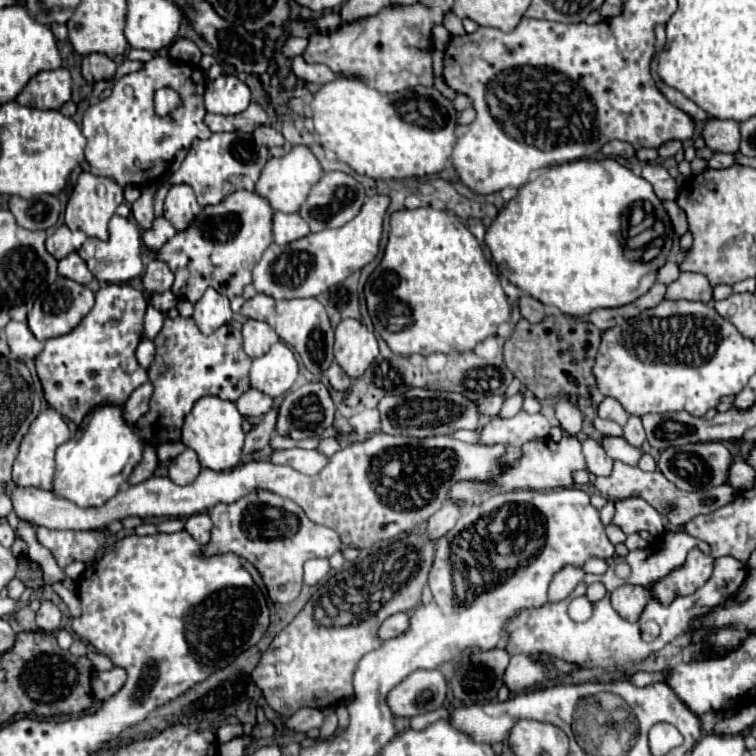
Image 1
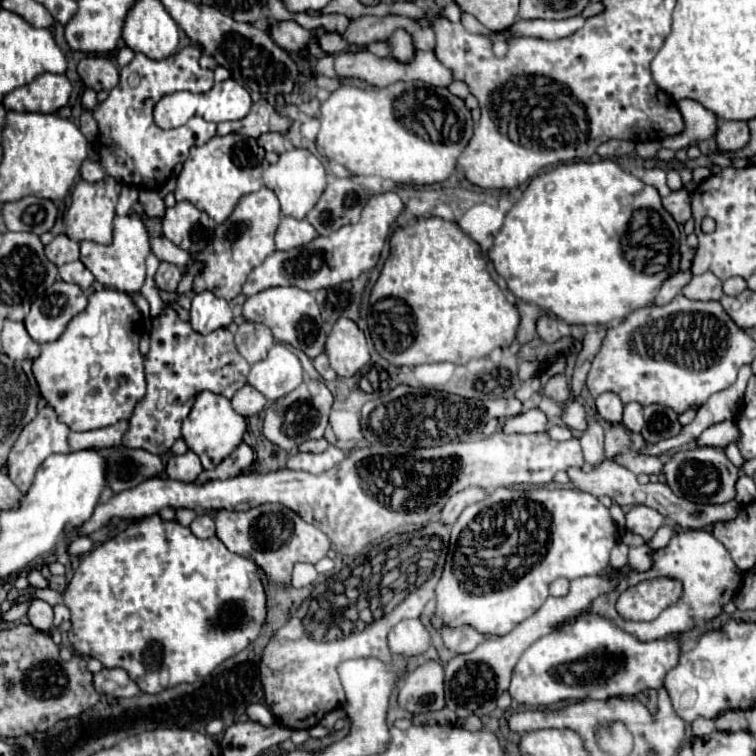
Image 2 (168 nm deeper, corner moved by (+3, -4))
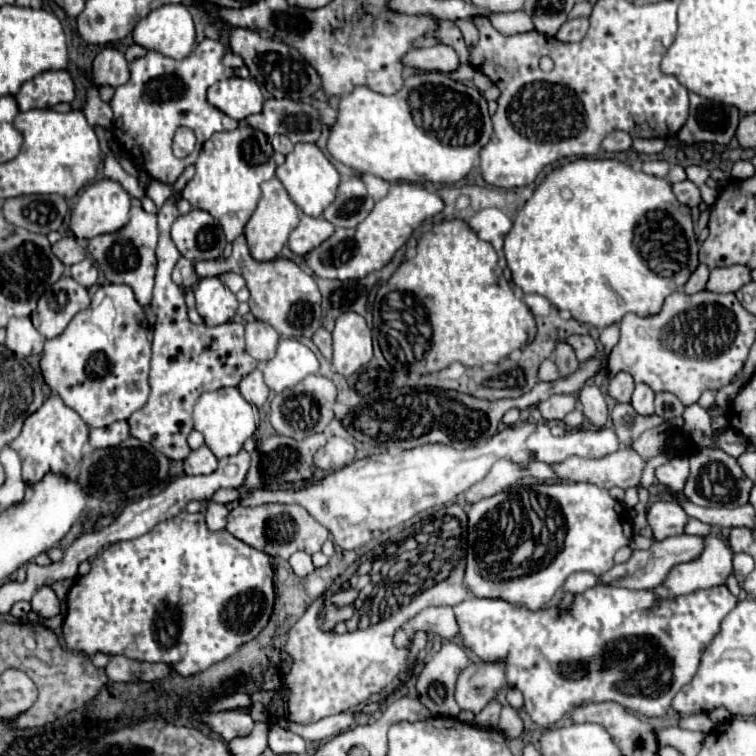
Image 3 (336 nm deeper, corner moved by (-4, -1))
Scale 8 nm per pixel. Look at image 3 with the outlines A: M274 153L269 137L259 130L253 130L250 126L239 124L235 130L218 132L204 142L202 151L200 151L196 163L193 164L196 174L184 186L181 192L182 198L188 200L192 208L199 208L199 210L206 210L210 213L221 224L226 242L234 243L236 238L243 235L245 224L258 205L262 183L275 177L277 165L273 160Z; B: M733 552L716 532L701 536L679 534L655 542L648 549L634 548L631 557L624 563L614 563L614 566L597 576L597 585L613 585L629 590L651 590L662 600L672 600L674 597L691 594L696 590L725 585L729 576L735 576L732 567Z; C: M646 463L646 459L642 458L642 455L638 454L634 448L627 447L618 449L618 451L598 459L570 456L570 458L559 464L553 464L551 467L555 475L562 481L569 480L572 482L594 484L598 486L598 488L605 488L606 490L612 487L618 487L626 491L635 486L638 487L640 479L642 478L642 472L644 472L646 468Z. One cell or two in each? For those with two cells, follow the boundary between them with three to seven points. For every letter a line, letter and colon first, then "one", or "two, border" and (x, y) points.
A: one
B: two, border (703, 537), (703, 547), (697, 555), (688, 561), (677, 563), (660, 583), (650, 589)
C: one

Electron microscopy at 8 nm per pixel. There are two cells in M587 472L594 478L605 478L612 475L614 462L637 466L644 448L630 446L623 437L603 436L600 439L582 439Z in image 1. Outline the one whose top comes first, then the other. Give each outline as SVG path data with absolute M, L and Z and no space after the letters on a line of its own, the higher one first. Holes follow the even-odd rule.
M603 436L600 437L600 442L608 457L611 457L614 462L620 461L626 465L637 466L644 448L636 448L630 446L623 437Z
M582 439L582 453L584 454L587 472L594 478L605 478L612 475L614 460L608 457L600 439Z

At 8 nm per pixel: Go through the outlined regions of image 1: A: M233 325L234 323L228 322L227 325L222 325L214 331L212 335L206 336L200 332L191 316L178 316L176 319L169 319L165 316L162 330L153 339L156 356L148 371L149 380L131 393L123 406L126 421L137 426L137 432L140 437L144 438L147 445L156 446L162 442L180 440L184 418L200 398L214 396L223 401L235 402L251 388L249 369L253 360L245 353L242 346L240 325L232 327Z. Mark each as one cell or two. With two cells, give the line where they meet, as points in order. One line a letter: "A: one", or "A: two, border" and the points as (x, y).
A: two, border (149, 380), (153, 387), (149, 399), (149, 408), (136, 424)

